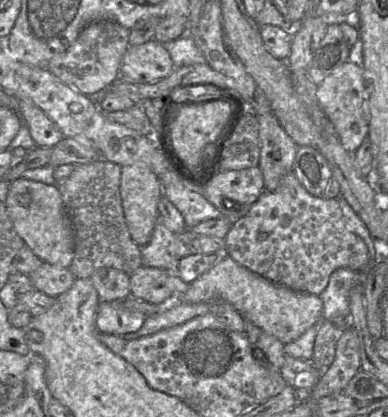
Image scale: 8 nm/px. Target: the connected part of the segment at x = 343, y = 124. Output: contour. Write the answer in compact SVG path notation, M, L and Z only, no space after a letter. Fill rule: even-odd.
M352 61L342 64L318 86L317 99L325 116L333 124L344 149L355 153L368 138L371 119L363 68Z

